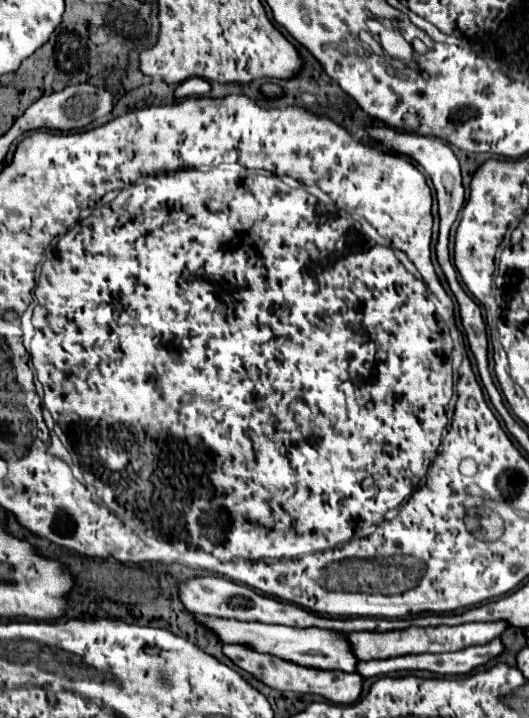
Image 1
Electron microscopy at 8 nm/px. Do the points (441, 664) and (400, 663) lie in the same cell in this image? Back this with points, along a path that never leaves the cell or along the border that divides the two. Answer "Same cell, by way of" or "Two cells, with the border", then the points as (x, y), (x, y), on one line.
Same cell, by way of (420, 659)

